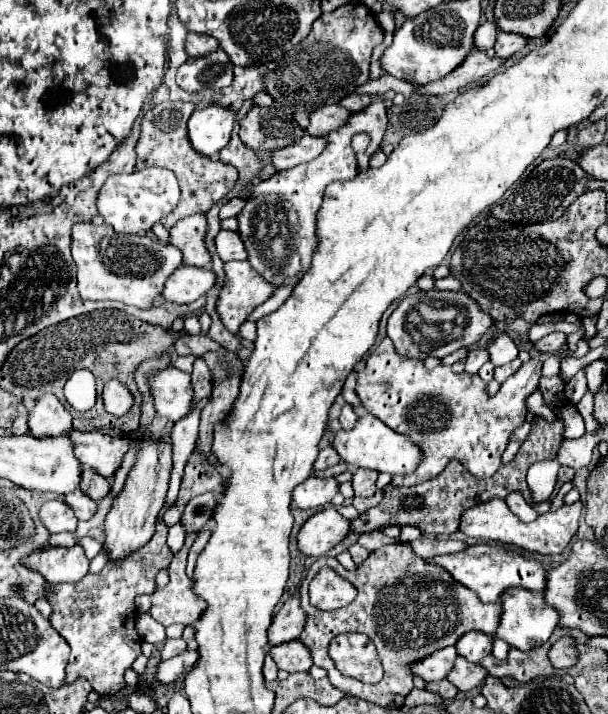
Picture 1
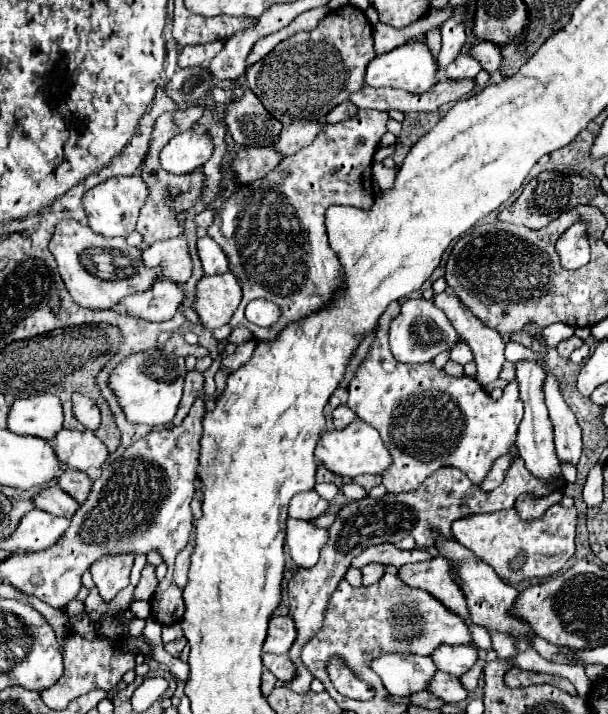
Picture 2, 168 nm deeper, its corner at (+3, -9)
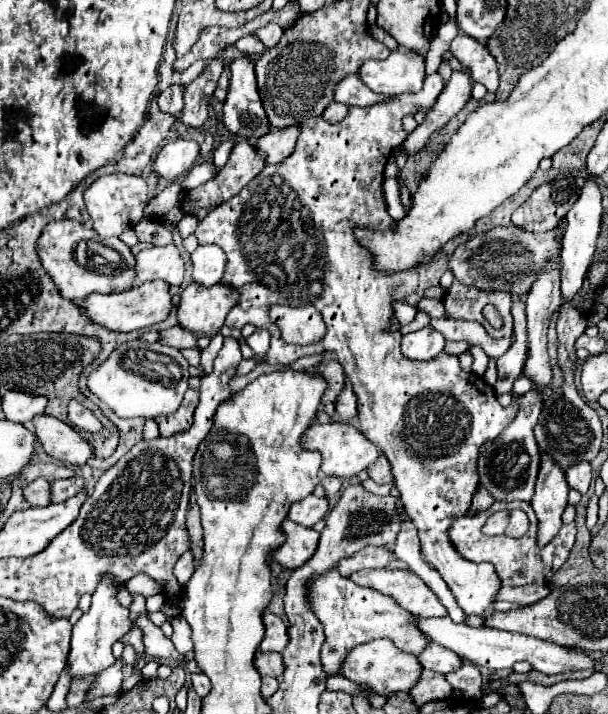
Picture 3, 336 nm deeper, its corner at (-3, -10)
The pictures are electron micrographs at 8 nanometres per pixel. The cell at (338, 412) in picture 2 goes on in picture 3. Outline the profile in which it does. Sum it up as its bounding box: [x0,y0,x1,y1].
[334,386,356,420]

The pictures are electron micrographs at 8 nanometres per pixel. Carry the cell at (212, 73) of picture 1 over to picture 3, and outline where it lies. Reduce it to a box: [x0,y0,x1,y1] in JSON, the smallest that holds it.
[158,84,184,116]

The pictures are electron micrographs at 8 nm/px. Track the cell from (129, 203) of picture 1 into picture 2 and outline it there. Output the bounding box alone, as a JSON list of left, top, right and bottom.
[84,175,148,237]

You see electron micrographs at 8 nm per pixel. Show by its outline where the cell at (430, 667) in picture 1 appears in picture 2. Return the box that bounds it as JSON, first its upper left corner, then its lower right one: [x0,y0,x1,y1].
[372,655,438,697]

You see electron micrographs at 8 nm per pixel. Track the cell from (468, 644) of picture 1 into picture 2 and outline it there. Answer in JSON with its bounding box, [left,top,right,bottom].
[432,645,476,675]

